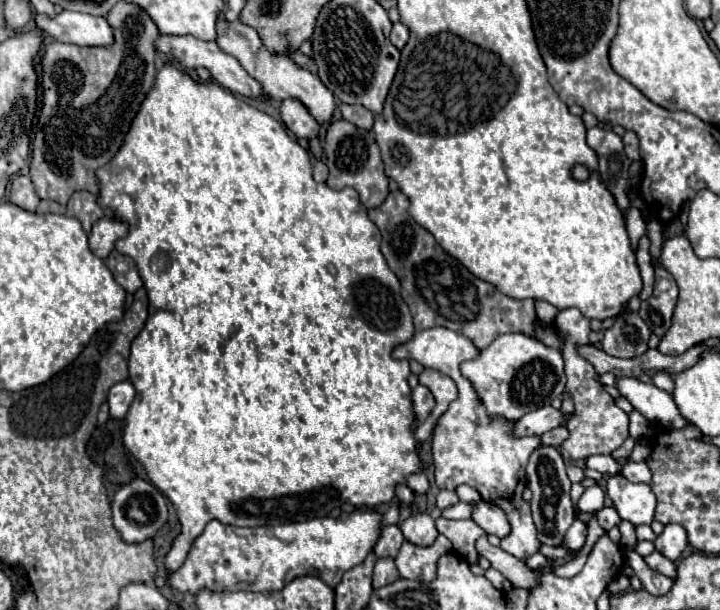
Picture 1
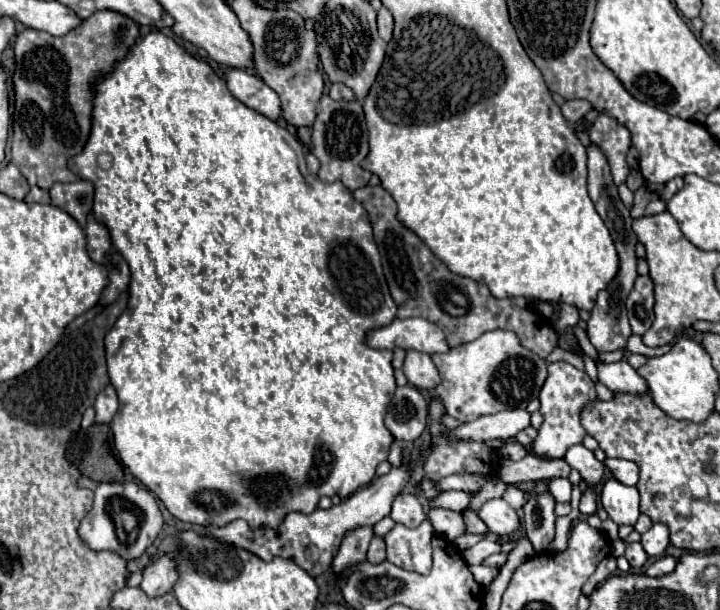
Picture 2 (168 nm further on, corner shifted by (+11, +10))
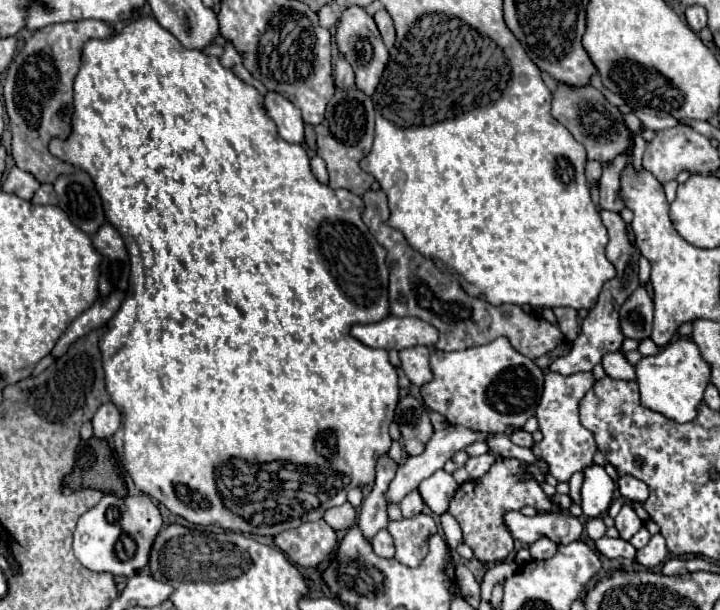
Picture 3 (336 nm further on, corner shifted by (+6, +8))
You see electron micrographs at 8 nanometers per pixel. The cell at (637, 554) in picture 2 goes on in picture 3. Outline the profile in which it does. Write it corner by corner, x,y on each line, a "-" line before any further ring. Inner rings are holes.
601,537
595,541
597,551
607,557
607,559
617,559
617,557
625,557
625,559
635,559
637,549
625,541
625,539
609,539
609,537

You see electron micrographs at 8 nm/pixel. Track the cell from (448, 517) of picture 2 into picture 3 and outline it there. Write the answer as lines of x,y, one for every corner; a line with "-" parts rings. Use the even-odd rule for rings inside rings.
439,469
431,477
427,477
425,481
421,481
419,493
421,493
425,505
435,515
443,515
449,509
449,501
453,499
457,487
459,487
457,481
447,471

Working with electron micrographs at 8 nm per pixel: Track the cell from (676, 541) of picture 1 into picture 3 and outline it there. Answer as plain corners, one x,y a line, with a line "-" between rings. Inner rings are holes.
661,533
653,535
651,541
637,551
637,563
645,565
645,567
655,567
655,565
661,565
663,561
667,559
667,545
665,545
665,539

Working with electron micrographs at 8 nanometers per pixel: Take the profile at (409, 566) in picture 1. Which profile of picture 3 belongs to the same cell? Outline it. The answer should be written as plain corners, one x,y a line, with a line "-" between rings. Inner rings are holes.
421,513
411,519
389,521
387,531
395,541
395,559
407,567
417,567
427,555
427,541
437,525
431,515

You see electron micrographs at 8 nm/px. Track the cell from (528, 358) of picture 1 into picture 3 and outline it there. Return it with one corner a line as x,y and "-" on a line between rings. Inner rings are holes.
499,337
487,345
469,347
465,351
433,351
431,353
431,371
433,381
421,387
421,397
425,405
431,411
437,411
447,417
451,425
463,425
479,431
487,431
491,439
489,455
483,455
479,459
471,459
467,467
453,473
457,483
465,483
469,479
479,479
489,471
495,457
513,457
525,463
535,463
537,457
531,453
530,448
524,448
513,444
509,434
519,430
525,421
535,415
535,409
541,399
543,391
543,379
545,373
537,363
519,351
513,349
509,339

